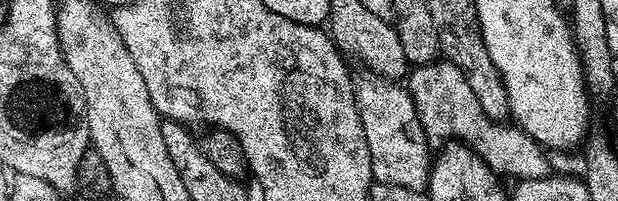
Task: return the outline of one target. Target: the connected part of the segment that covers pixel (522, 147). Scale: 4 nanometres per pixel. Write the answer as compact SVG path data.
M436 61L420 67L412 66L406 76L405 86L413 97L423 131L432 144L443 145L448 140L465 143L496 175L512 175L512 180L515 181L543 179L552 170L551 163L547 160L548 152L540 147L538 141L525 134L517 125L491 119L485 109L481 109L481 101L477 101L465 73L457 69L457 65Z

